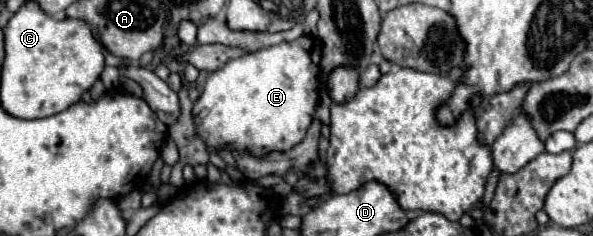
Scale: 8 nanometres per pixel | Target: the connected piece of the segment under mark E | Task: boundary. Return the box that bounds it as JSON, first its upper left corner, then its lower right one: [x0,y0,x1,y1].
[193,34,321,154]

